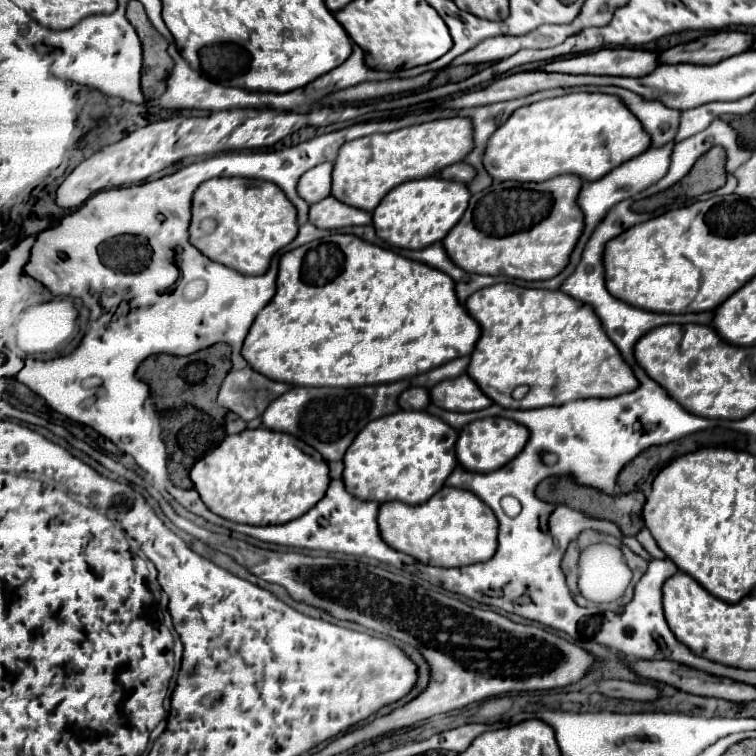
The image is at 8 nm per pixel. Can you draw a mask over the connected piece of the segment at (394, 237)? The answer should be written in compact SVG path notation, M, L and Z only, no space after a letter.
M427 177L419 181L407 181L391 189L373 211L373 225L377 237L393 247L401 249L423 249L431 243L441 241L451 227L463 217L469 205L471 193L465 183L445 181L441 177Z

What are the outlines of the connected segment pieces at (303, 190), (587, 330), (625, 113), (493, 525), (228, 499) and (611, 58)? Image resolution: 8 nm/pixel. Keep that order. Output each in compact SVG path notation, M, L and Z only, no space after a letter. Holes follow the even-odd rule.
M321 163L311 171L307 171L297 185L299 197L311 205L331 195L331 171L333 171L333 163Z
M497 283L469 295L465 309L481 327L467 375L501 407L535 409L575 399L617 397L635 391L639 385L603 331L595 311L561 291ZM517 385L529 387L529 395L521 401L511 397Z
M569 93L515 109L507 123L491 135L483 153L485 171L497 181L539 183L571 173L595 181L651 145L643 125L615 95Z
M443 487L435 497L421 505L405 505L389 501L379 507L379 535L381 539L411 555L423 565L437 567L463 567L483 563L495 555L497 549L497 517L495 513L471 491Z
M265 427L229 435L193 465L193 485L215 515L247 525L279 525L305 515L325 495L329 467L323 457L293 435Z
M599 49L583 55L555 59L543 67L547 73L569 73L569 75L627 75L643 77L657 69L657 53L643 49Z

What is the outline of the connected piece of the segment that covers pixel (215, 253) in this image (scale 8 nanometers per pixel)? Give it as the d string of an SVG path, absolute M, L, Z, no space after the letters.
M209 179L201 183L193 195L193 217L189 225L189 239L191 243L211 261L217 261L225 267L233 267L235 271L243 275L263 275L269 267L271 257L289 245L297 235L297 211L291 205L291 201L283 195L275 183L259 181L259 179Z

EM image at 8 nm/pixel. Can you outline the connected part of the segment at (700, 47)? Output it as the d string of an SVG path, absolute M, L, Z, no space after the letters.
M719 31L711 35L703 35L695 41L675 45L659 53L659 65L675 65L675 63L695 63L695 65L711 65L719 63L731 55L749 51L753 43L753 35L739 31Z

